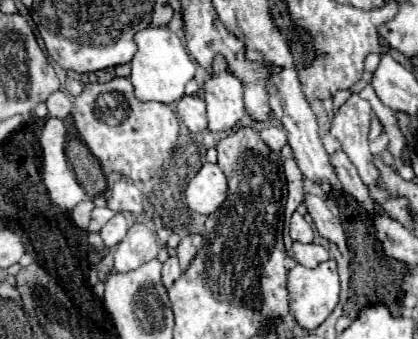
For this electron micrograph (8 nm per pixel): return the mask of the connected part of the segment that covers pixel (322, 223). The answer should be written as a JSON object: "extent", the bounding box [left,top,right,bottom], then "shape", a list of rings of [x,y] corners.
{"extent":[304,195,348,253],"shape":[[[306,195],[304,199],[306,207],[308,207],[308,213],[312,215],[314,219],[314,225],[316,225],[316,231],[328,239],[330,243],[336,243],[340,253],[346,253],[348,247],[346,247],[346,235],[344,235],[344,229],[340,225],[340,219],[330,211],[328,203],[324,199],[318,199],[316,195]]]}

